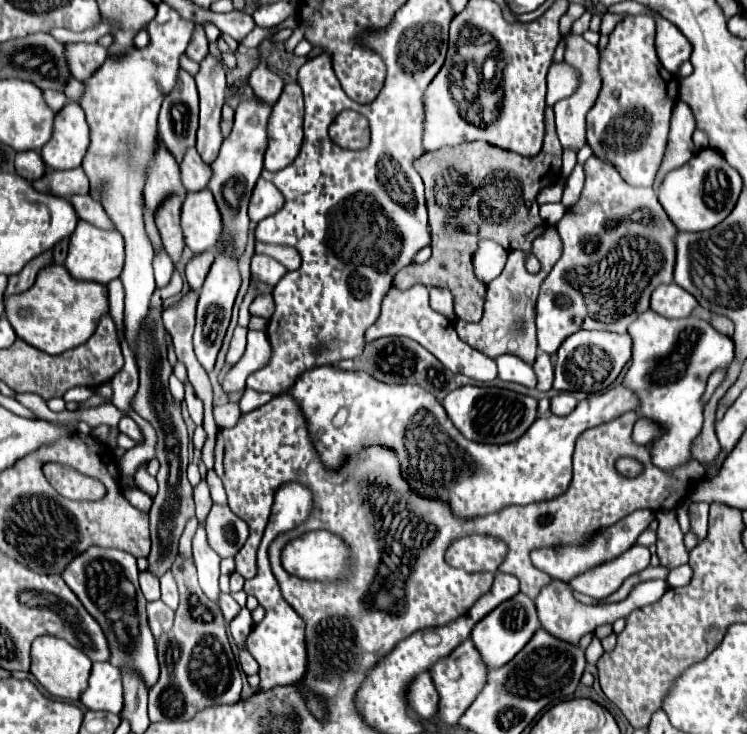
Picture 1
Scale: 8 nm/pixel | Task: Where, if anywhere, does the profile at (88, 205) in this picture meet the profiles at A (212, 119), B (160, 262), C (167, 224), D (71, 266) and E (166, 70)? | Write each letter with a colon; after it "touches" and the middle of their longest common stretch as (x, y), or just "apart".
A: apart
B: apart
C: apart
D: touches (96, 225)
E: touches (108, 215)

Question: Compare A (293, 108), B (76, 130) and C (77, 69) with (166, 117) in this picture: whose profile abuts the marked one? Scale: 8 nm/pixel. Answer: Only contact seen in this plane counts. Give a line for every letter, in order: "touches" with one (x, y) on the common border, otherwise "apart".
A: apart
B: apart
C: apart

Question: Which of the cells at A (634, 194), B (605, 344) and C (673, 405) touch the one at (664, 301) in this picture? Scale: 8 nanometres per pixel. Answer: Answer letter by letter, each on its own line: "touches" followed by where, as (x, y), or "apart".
A: touches (653, 291)
B: apart
C: touches (667, 317)

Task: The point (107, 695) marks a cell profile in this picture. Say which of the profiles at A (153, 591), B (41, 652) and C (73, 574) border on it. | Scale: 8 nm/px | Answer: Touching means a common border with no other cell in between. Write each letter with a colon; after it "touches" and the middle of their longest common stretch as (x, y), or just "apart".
A: apart
B: touches (87, 682)
C: touches (113, 665)

